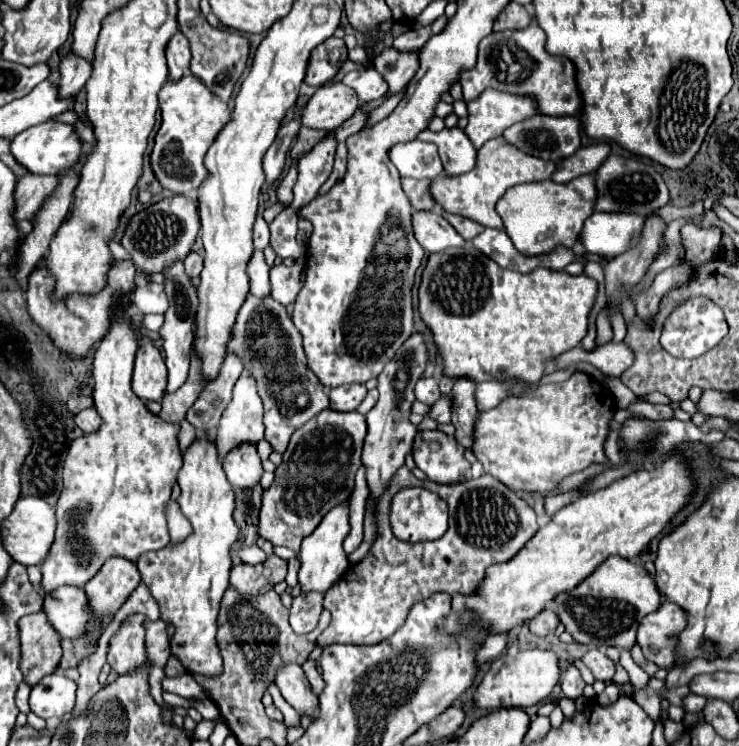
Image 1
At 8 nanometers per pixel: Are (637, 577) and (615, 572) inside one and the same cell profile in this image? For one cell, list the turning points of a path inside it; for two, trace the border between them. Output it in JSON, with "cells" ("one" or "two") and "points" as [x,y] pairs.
{"cells":"one","points":[[624,583]]}

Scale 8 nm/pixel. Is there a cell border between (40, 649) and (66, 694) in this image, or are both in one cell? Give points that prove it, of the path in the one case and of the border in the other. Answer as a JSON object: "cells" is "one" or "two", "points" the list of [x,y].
{"cells":"two","points":[[31,688],[34,688],[40,682],[40,679],[43,679],[44,677],[47,677],[48,675],[51,675],[52,673],[58,671]]}

